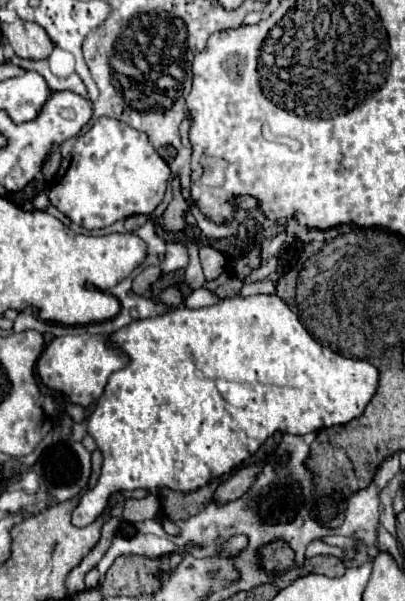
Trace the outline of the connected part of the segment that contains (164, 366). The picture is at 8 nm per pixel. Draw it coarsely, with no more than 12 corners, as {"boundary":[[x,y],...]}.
{"boundary":[[278,295],[106,339],[88,433],[110,493],[196,491],[276,431],[362,415],[368,361]]}

